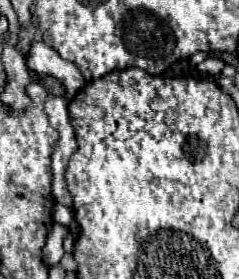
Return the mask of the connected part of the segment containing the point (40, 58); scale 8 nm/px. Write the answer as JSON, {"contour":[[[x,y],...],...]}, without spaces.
{"contour":[[[34,42],[32,44],[32,50],[30,50],[26,62],[28,62],[28,68],[32,68],[36,74],[58,78],[66,88],[66,98],[68,100],[72,100],[76,96],[76,92],[86,82],[82,72],[78,72],[76,64],[70,64],[70,60],[62,60],[58,56],[58,52],[54,52],[44,42]]]}

